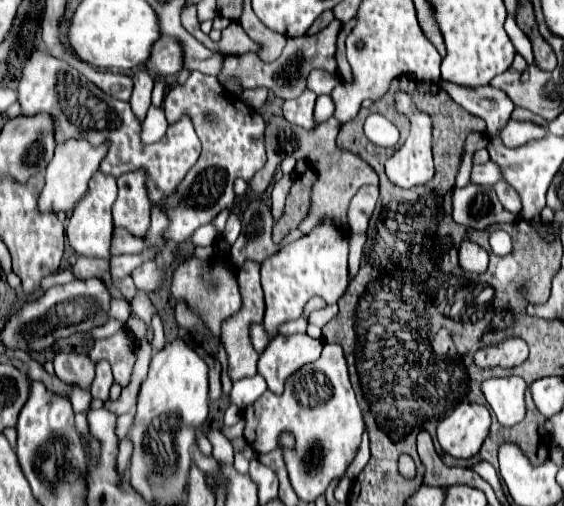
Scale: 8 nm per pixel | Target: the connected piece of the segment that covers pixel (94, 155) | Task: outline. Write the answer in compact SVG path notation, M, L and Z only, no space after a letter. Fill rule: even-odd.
M84 137L58 143L52 161L46 167L46 185L44 185L44 191L38 199L40 211L50 211L50 209L56 213L58 211L70 211L84 197L84 193L88 189L88 181L98 171L100 161L106 155L106 149L108 149L106 141L102 145L92 145Z

